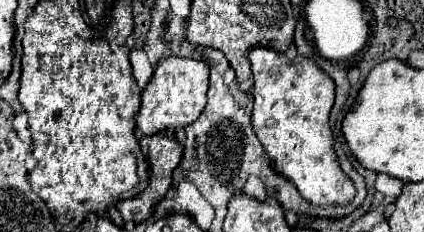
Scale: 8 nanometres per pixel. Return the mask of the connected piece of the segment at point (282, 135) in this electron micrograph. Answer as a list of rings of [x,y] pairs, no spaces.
[[[255,47],[249,53],[255,77],[251,125],[277,173],[287,177],[303,199],[311,205],[347,205],[355,191],[351,177],[339,165],[329,129],[329,115],[335,103],[335,83],[315,61],[297,55],[289,59],[267,47]]]

